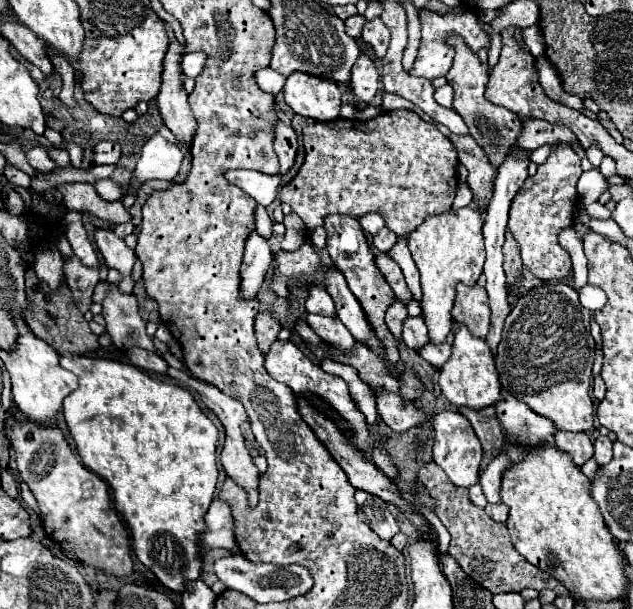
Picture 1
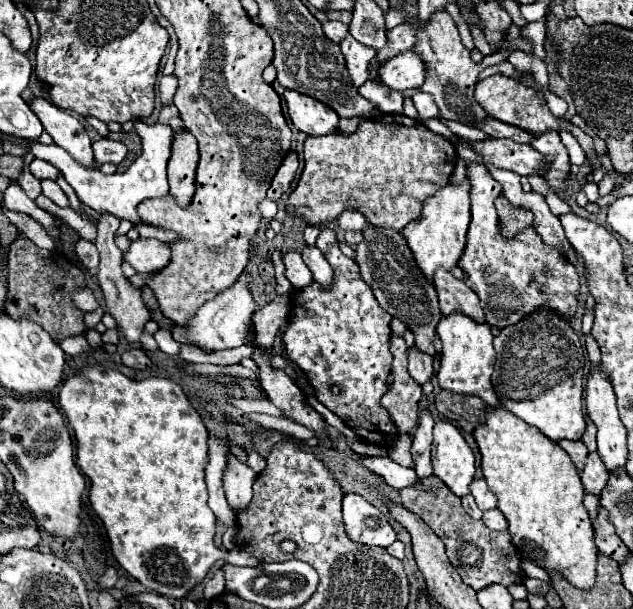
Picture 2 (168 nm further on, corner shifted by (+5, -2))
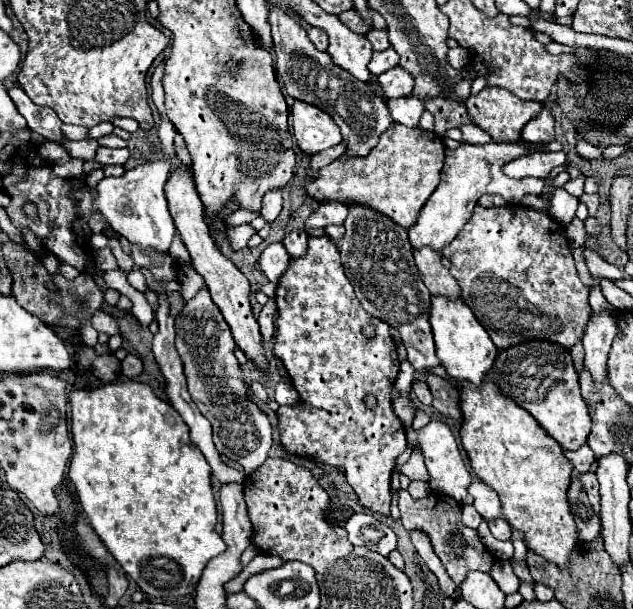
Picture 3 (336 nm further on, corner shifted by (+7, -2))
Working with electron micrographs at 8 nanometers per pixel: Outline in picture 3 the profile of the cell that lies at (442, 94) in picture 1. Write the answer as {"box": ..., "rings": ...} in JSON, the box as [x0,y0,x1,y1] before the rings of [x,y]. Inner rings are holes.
{"box":[388,96,424,128],"rings":[[[406,96],[406,98],[388,100],[388,110],[392,112],[394,122],[406,128],[418,128],[418,120],[424,112],[424,104],[414,96]]]}

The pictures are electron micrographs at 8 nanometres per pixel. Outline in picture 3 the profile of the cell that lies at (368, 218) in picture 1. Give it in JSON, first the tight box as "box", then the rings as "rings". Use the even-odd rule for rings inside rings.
{"box":[306,202,346,228],"rings":[[[322,202],[306,220],[308,228],[326,228],[330,224],[342,224],[346,218],[346,206],[342,202]]]}

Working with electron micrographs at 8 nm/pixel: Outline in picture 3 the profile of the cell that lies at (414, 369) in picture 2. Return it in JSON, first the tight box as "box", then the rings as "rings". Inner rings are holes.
{"box":[412,382,432,406],"rings":[[[414,382],[412,384],[412,392],[416,394],[416,398],[424,404],[424,406],[430,406],[432,404],[432,394],[428,390],[428,386],[424,382]]]}

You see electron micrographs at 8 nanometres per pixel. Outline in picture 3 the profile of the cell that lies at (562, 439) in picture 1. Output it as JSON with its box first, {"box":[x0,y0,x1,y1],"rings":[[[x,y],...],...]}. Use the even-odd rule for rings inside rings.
{"box":[564,444,596,474],"rings":[[[584,444],[584,446],[582,446],[580,450],[576,450],[576,452],[566,450],[564,454],[566,454],[566,458],[570,460],[570,464],[574,466],[574,470],[576,470],[578,474],[586,474],[586,472],[590,470],[592,462],[596,460],[596,456],[594,456],[594,452],[590,450],[588,444]]]}

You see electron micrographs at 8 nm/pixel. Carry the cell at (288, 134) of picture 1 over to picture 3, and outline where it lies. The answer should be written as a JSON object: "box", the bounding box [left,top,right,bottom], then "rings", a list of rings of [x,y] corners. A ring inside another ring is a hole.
{"box":[260,190,282,224],"rings":[[[272,190],[270,194],[264,196],[262,200],[262,210],[260,210],[260,216],[266,220],[266,224],[272,224],[278,214],[282,210],[282,192],[280,190]]]}

